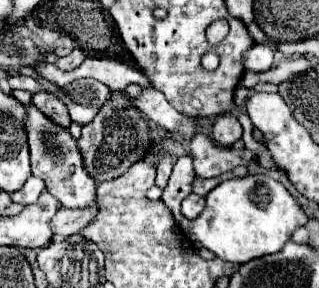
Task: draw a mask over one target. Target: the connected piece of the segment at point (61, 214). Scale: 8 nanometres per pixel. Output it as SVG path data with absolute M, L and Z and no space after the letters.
M92 205L88 209L66 209L60 207L58 213L52 217L52 241L68 239L70 235L80 233L98 213L98 205Z

